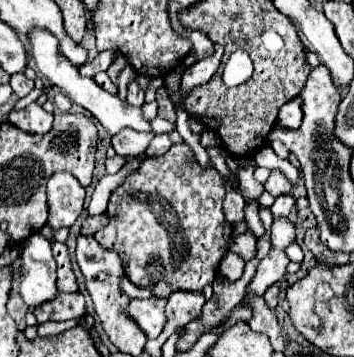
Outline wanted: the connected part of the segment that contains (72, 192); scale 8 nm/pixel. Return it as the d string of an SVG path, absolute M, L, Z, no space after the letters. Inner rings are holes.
M58 172L54 174L48 184L48 226L52 230L58 230L62 226L72 226L74 220L82 212L82 202L84 202L84 188L70 176L68 172Z

